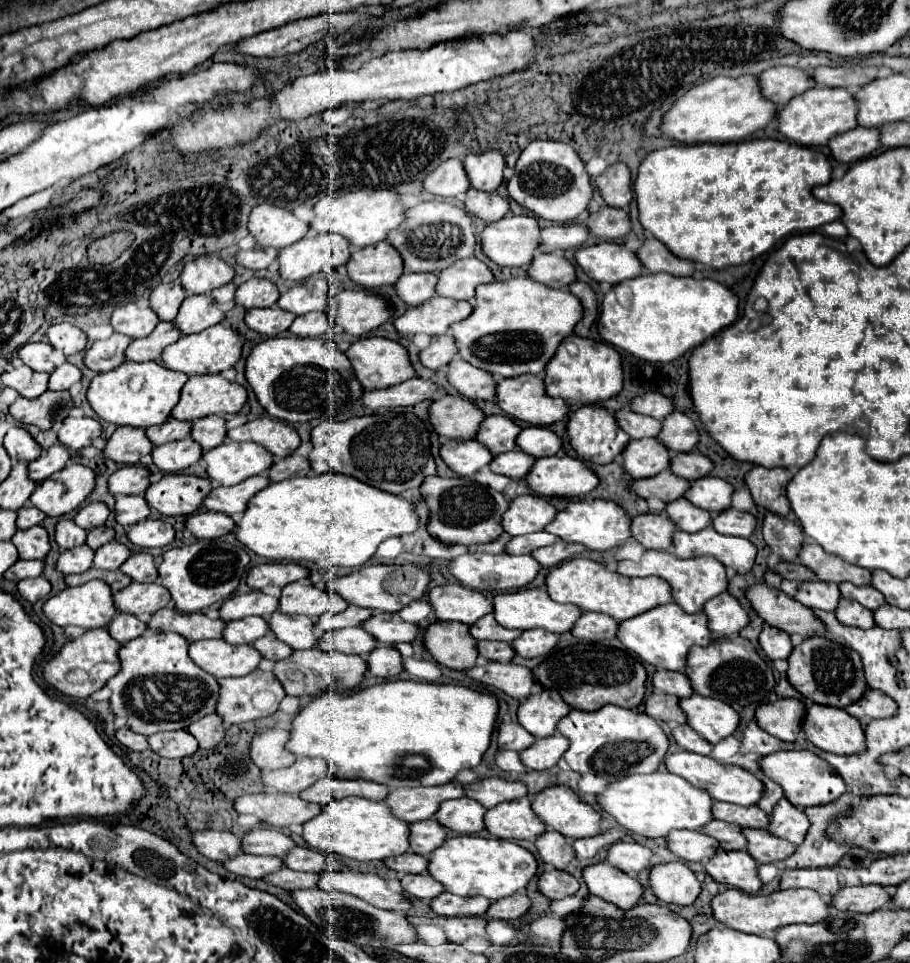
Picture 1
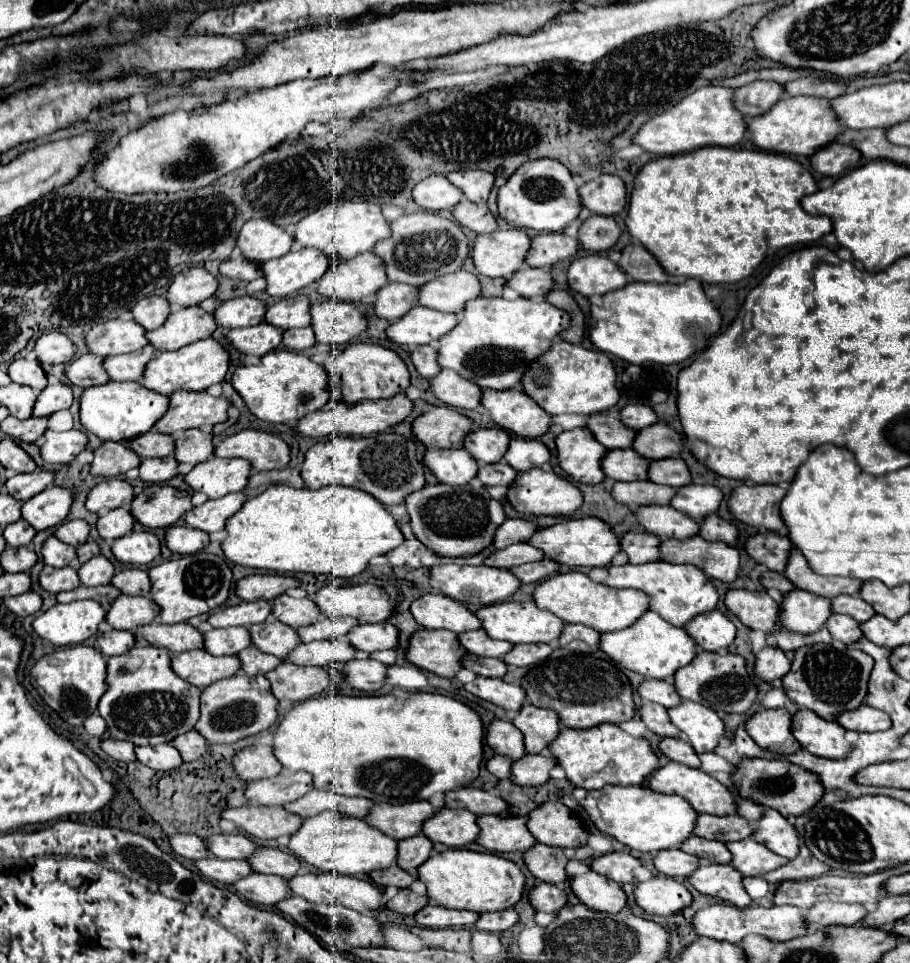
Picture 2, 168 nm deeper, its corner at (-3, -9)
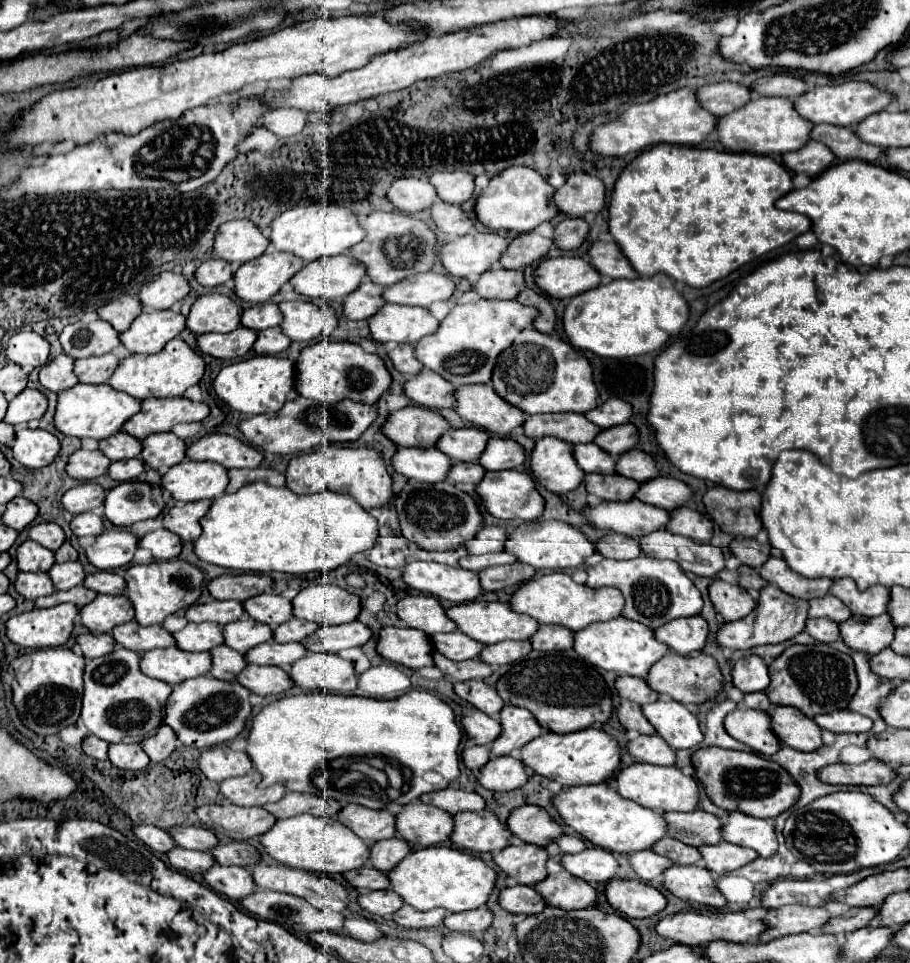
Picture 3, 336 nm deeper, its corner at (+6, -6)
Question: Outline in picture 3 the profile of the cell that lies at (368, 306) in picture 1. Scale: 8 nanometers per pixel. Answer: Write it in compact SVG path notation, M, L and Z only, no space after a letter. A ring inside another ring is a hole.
M303 299L283 301L277 307L283 315L279 327L291 341L311 341L337 325L337 317L333 313L325 313L317 305Z

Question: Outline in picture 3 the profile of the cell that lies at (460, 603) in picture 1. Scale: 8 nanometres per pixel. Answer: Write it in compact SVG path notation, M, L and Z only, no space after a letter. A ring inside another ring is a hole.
M407 595L397 603L399 619L413 629L427 635L451 633L457 629L453 621L447 619L441 603L431 595Z

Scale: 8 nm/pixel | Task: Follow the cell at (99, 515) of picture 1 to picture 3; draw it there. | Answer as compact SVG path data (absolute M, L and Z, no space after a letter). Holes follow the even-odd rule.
M39 523L39 525L31 525L29 539L49 551L57 551L65 541L65 533L55 523Z

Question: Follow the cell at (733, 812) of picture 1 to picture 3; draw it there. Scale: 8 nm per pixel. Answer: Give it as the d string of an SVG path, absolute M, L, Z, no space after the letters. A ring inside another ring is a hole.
M705 811L689 813L663 813L667 835L683 841L685 845L717 845L721 841L721 821Z

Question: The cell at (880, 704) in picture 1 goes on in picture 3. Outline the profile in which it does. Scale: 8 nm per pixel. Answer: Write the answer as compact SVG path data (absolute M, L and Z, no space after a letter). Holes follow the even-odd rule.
M849 709L823 713L815 717L815 723L831 733L867 733L871 729L871 721L867 717Z

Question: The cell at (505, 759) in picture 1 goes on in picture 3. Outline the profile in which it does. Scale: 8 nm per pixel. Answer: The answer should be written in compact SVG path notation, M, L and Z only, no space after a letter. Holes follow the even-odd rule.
M473 745L473 747L463 749L461 757L463 757L465 767L469 767L473 773L479 773L479 769L489 761L491 753L489 753L489 747L485 745Z

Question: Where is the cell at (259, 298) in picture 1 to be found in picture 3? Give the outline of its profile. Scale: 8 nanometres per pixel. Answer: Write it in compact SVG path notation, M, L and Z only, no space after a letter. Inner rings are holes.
M207 293L195 299L187 315L187 329L191 333L229 333L239 327L241 307L225 295Z

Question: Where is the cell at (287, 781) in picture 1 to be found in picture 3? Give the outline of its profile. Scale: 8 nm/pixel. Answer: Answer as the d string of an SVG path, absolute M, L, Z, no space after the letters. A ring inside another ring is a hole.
M251 771L243 777L233 777L233 779L225 779L219 785L221 795L231 801L233 805L241 805L241 807L249 807L249 805L265 805L265 803L273 803L279 801L285 795L283 785L271 785L265 789L259 789L261 777L259 773Z

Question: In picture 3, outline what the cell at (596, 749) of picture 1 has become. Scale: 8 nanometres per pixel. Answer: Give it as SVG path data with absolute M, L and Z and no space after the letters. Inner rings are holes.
M595 727L567 735L545 731L521 749L521 761L537 775L559 781L561 785L591 785L611 779L621 769L621 747L611 735Z

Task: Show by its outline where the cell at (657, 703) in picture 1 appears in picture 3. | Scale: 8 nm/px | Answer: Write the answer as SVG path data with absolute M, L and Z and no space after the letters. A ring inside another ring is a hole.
M623 699L623 701L617 705L615 713L617 713L619 723L621 723L625 729L635 729L635 731L639 731L639 733L643 733L643 735L653 735L653 733L655 733L655 729L653 729L653 727L649 725L649 721L643 717L639 705Z

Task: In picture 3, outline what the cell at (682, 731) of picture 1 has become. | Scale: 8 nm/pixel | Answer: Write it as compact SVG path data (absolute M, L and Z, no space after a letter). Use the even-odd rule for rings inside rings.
M639 735L627 743L627 751L633 759L651 765L675 765L675 751L665 745L659 735Z

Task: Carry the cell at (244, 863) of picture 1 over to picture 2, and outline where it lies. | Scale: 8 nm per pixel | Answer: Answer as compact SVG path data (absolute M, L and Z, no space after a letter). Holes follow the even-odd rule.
M208 858L208 860L196 860L196 868L212 882L222 884L234 884L234 880L240 880L248 874L252 874L252 866L248 860L220 860L220 858Z

